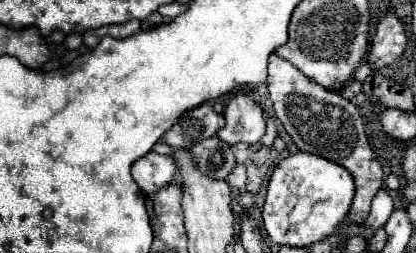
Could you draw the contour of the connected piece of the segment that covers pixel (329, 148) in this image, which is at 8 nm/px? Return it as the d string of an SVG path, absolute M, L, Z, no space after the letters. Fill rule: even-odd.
M270 54L268 92L276 118L282 122L292 142L302 152L318 154L322 158L338 162L352 174L352 178L356 180L356 196L344 222L357 224L357 210L368 210L374 194L384 186L382 164L376 162L358 108L350 100L342 98L340 92L326 90L324 86L312 82L300 70L296 70L296 66L276 54Z

